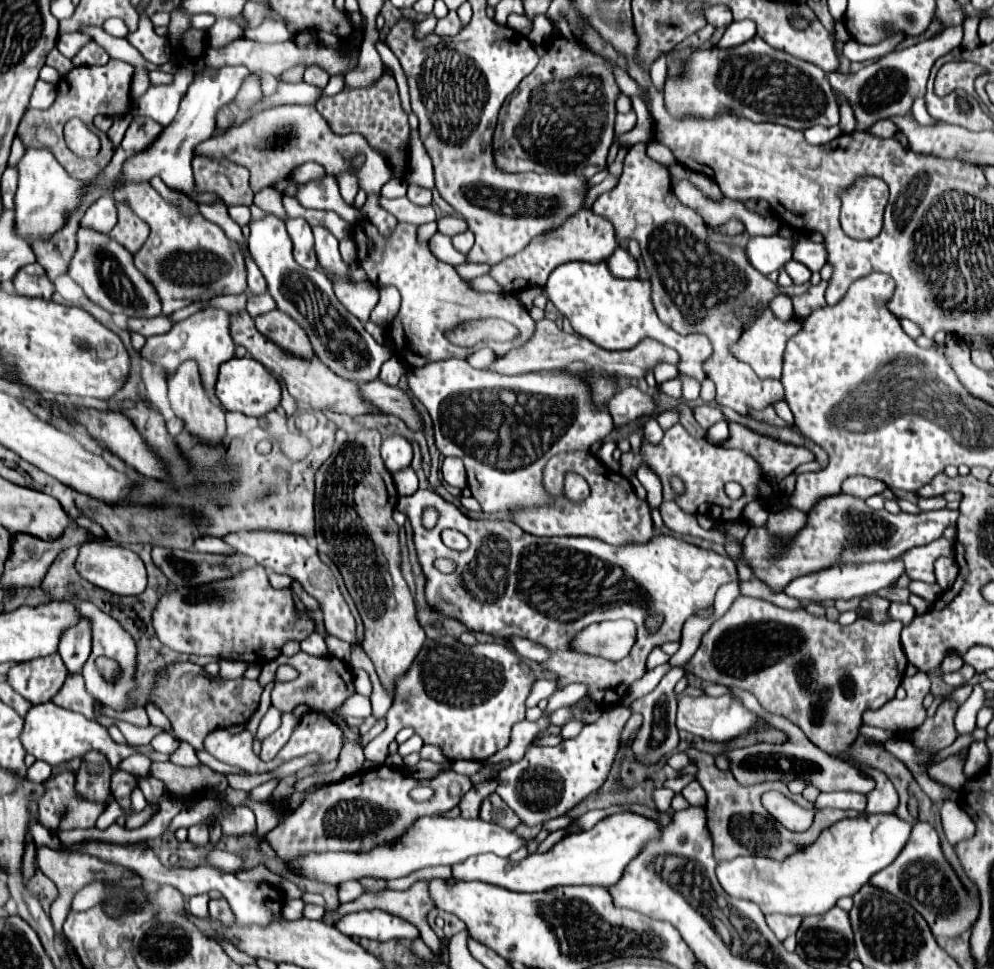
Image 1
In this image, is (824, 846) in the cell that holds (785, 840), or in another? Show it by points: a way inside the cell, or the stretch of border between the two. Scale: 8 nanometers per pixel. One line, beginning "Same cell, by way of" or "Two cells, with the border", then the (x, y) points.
Two cells, with the border (763, 856), (775, 858), (779, 861), (785, 860), (785, 857), (811, 846), (823, 829), (829, 828), (838, 822)

